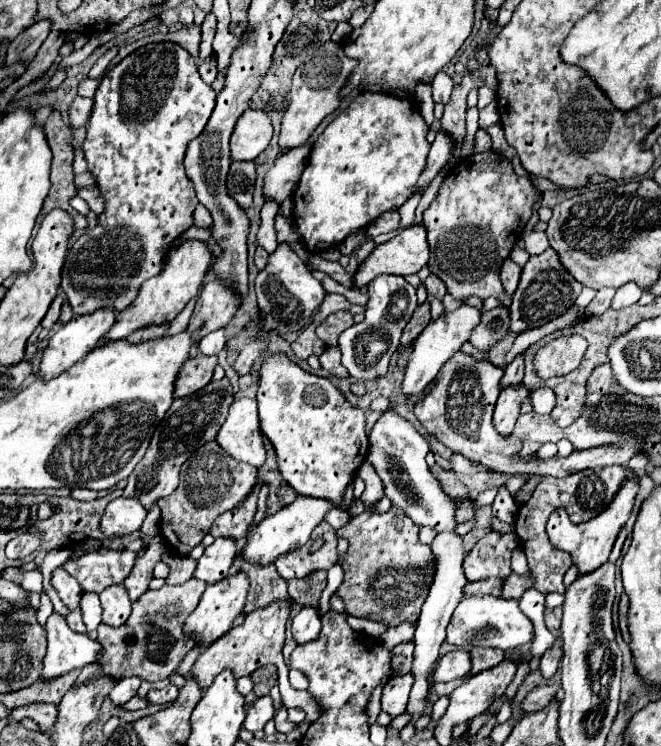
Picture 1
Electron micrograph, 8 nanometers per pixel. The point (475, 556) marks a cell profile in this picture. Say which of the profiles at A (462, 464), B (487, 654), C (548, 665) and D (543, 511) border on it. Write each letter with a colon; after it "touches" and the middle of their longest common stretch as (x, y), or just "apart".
A: apart
B: apart
C: apart
D: touches (517, 537)

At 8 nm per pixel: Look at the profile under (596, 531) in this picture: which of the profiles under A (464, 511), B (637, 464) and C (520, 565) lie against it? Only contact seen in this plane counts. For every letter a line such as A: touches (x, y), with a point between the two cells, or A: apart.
A: apart
B: touches (633, 476)
C: apart

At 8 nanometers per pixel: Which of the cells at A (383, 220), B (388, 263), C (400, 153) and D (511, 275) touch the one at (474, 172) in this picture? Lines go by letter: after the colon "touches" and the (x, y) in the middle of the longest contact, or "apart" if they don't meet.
A: apart
B: touches (427, 243)
C: apart
D: touches (501, 280)

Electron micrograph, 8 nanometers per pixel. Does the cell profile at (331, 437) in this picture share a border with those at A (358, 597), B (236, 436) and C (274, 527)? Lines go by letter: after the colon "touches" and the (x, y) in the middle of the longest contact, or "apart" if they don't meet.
A: touches (360, 467)
B: touches (258, 419)
C: touches (316, 498)

